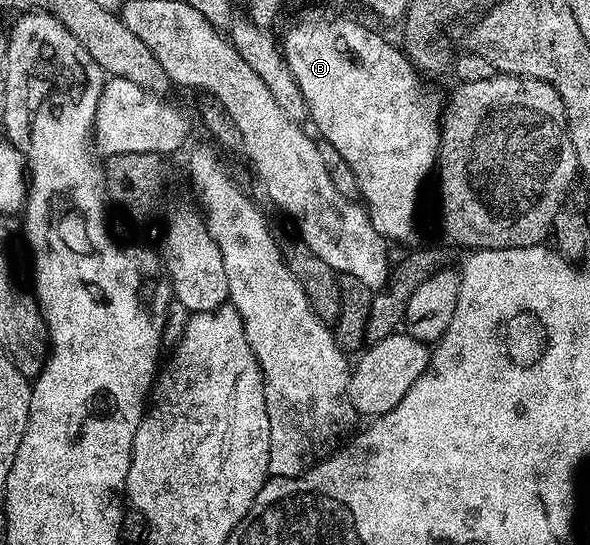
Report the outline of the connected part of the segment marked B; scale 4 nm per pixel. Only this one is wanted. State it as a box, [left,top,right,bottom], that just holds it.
[283,16,443,242]

